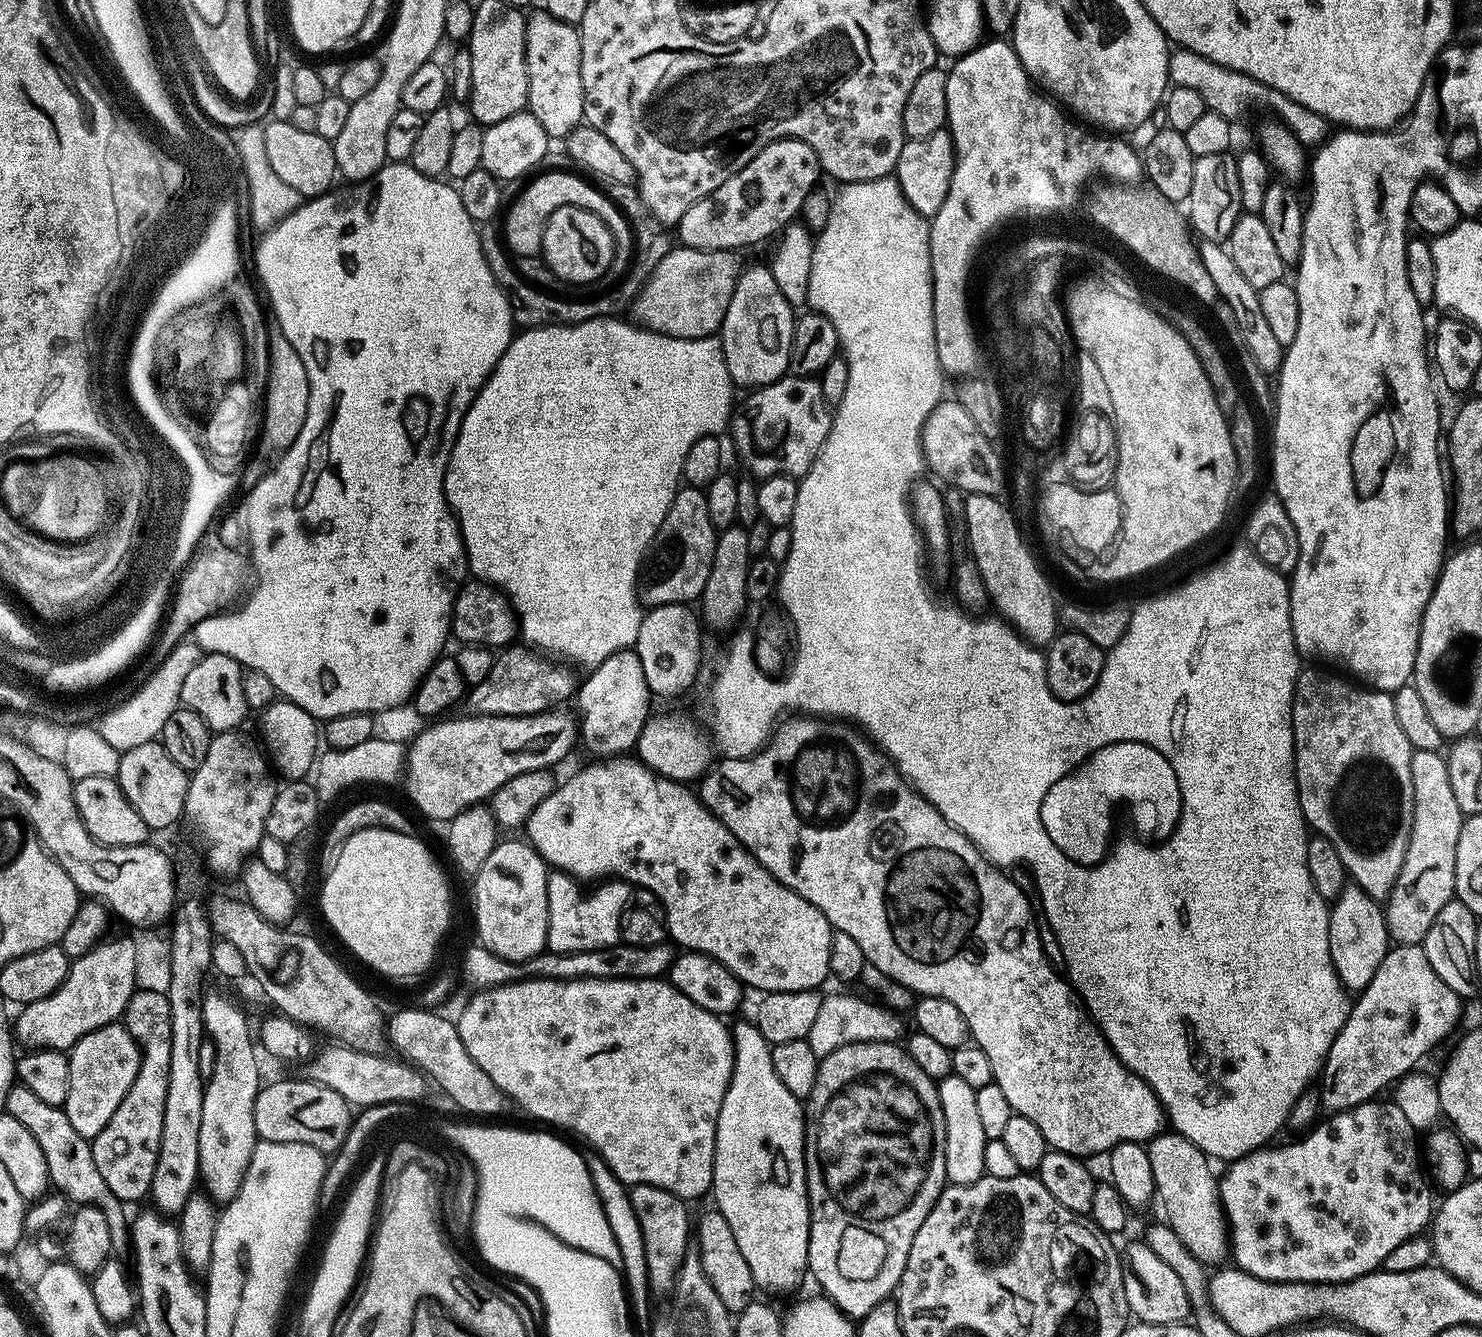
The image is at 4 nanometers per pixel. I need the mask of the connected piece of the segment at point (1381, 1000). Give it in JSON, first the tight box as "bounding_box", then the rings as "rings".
{"bounding_box":[1320,944,1462,1113],"rings":[[[1396,944],[1389,947],[1386,958],[1378,966],[1370,986],[1355,997],[1350,1014],[1338,1030],[1330,1046],[1328,1056],[1324,1059],[1322,1069],[1322,1087],[1320,1088],[1320,1106],[1325,1113],[1345,1112],[1354,1106],[1379,1097],[1383,1088],[1391,1089],[1403,1076],[1417,1067],[1416,1064],[1427,1052],[1432,1052],[1444,1038],[1451,1034],[1460,1020],[1462,998],[1430,966],[1423,947],[1419,944]]]}

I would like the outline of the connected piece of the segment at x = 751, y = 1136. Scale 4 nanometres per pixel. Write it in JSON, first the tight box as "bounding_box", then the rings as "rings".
{"bounding_box":[711,1023,808,1296],"rings":[[[755,1023],[732,1024],[734,1066],[722,1110],[716,1127],[716,1153],[712,1171],[711,1199],[716,1199],[715,1211],[730,1222],[730,1231],[750,1266],[757,1289],[784,1296],[792,1292],[808,1272],[808,1179],[804,1173],[804,1104],[786,1086],[774,1071],[772,1045],[756,1029]]]}

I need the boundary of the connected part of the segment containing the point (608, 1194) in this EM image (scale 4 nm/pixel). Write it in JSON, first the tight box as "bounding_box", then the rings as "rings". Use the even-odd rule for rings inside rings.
{"bounding_box":[584,1154,650,1320],"rings":[[[599,1154],[591,1155],[585,1155],[584,1161],[596,1187],[598,1198],[602,1202],[606,1222],[610,1222],[614,1242],[622,1254],[622,1279],[626,1285],[627,1299],[630,1301],[630,1312],[635,1319],[637,1316],[638,1319],[644,1320],[648,1316],[650,1289],[648,1287],[648,1271],[646,1270],[646,1250],[642,1246],[642,1230],[638,1226],[638,1214],[634,1214],[634,1206],[628,1197],[629,1189],[613,1174],[610,1166]]]}

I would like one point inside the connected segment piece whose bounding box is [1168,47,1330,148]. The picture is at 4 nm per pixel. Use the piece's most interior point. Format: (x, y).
(1224, 91)

